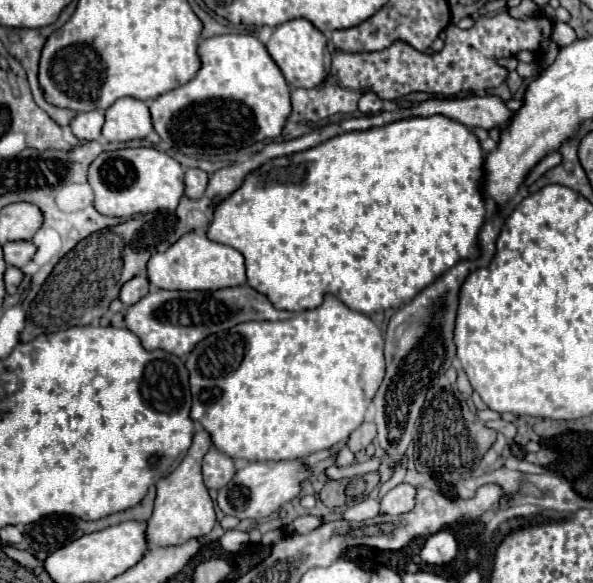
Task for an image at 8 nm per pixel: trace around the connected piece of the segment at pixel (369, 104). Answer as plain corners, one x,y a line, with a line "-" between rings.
366,93
360,97
358,101
358,109
364,113
364,115
372,115
372,113
380,113
382,111
382,99
374,93

